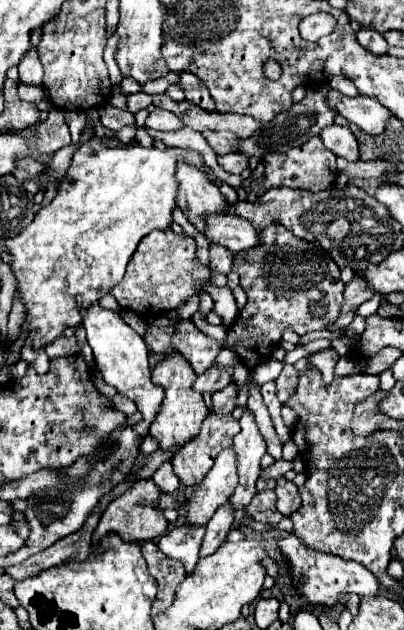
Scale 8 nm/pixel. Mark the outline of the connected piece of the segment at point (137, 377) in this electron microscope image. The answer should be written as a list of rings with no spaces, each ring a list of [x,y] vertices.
[[[94,303],[90,309],[82,311],[82,325],[86,329],[86,337],[88,337],[88,345],[94,351],[94,361],[98,371],[102,373],[102,379],[112,385],[120,395],[126,395],[130,401],[136,403],[136,409],[142,413],[142,419],[134,425],[134,431],[140,437],[148,435],[148,427],[154,421],[154,417],[160,411],[164,393],[160,385],[152,383],[150,377],[150,363],[148,363],[148,349],[144,339],[132,329],[128,327],[120,315],[116,311],[108,311],[102,309],[98,303]]]

